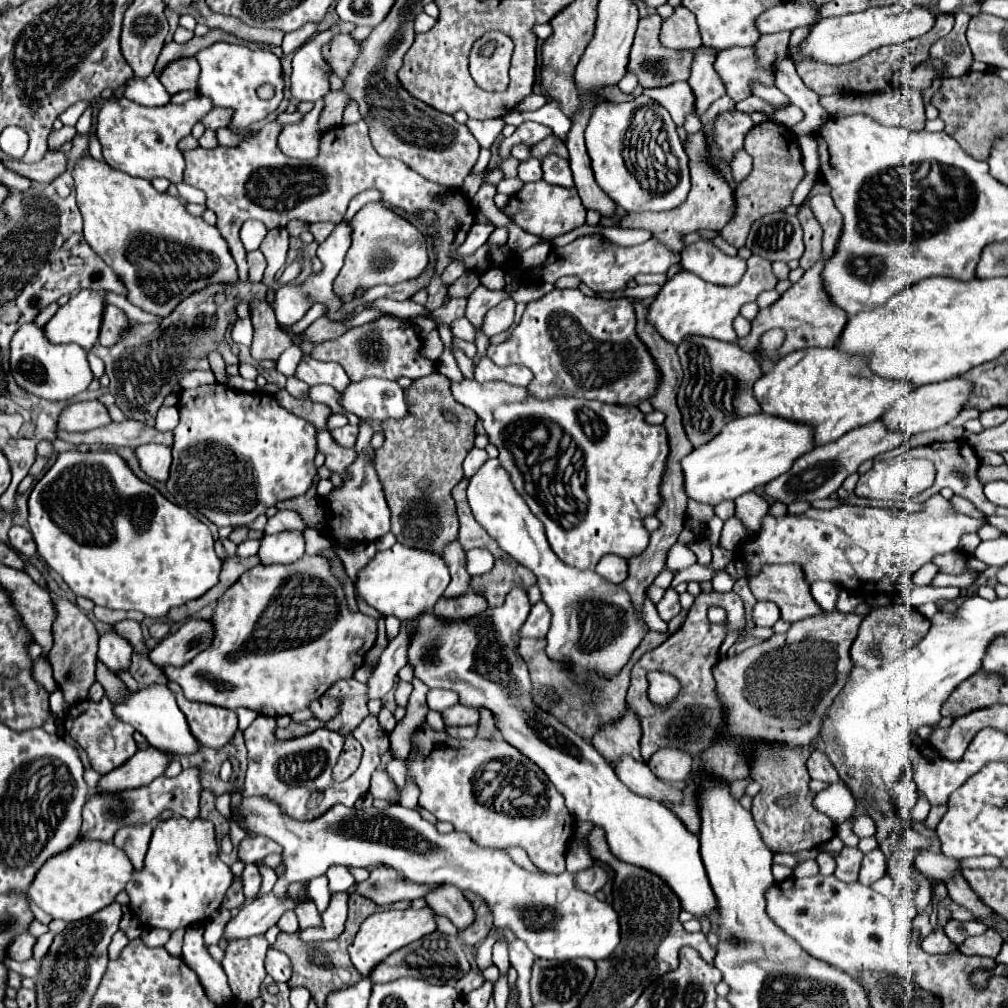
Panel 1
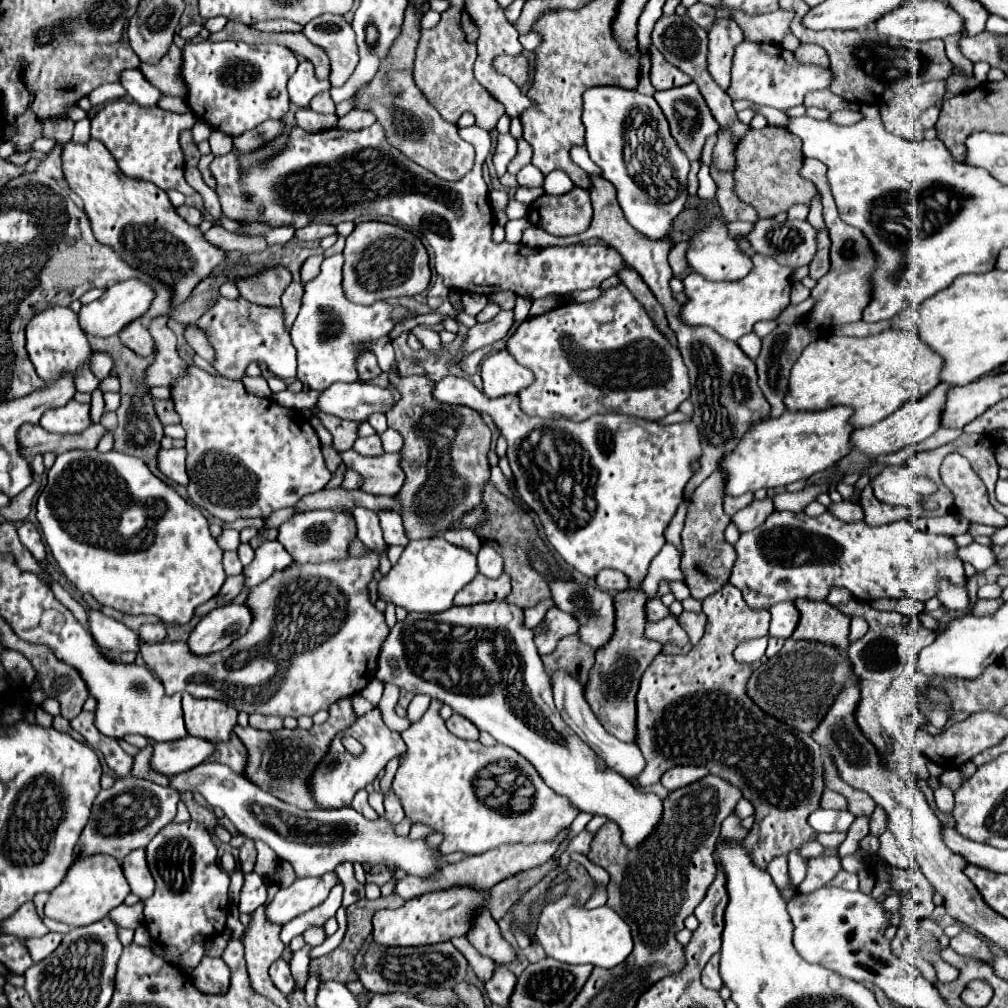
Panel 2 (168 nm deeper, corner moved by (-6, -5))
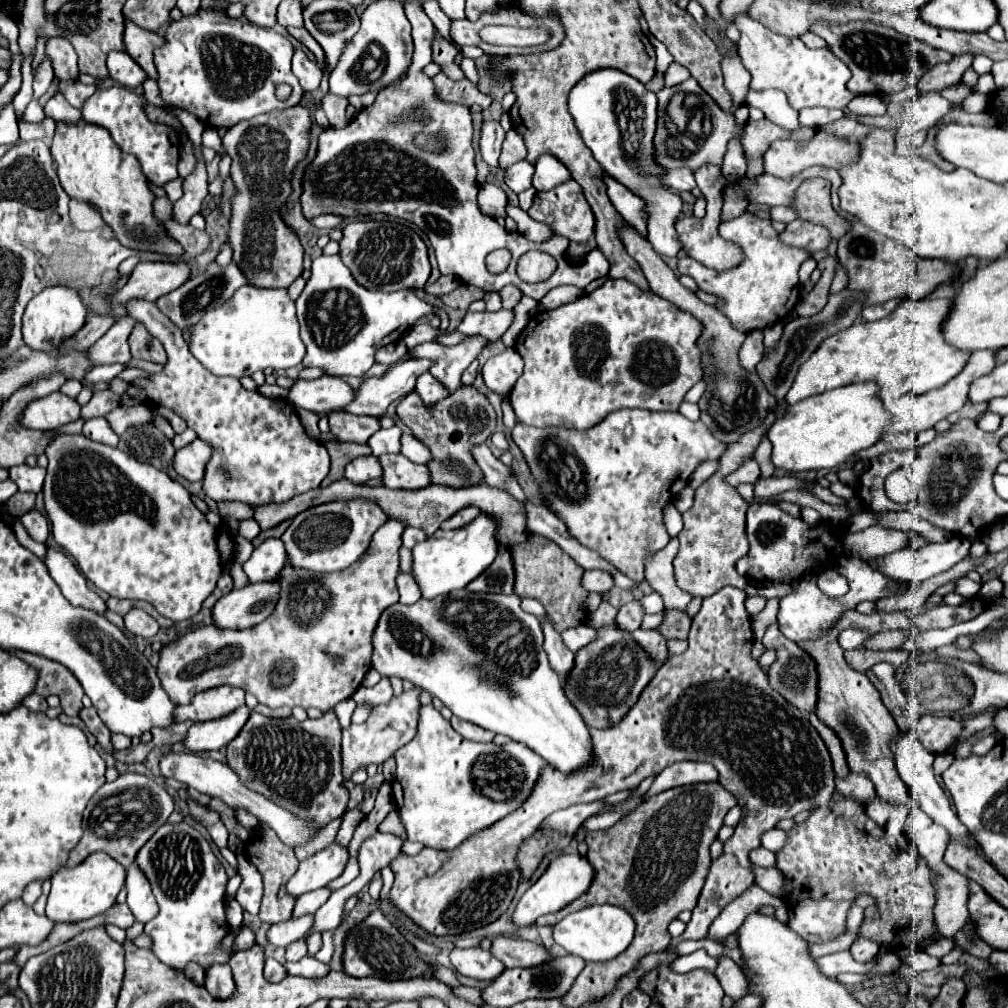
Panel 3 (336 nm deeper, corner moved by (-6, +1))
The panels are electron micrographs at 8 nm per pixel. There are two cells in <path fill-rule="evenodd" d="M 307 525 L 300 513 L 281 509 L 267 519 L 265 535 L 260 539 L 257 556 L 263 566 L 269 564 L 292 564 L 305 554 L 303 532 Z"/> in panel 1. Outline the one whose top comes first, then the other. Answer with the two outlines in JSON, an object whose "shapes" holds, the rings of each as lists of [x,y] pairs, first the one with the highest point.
{"shapes":[[[[281,509],[272,518],[267,519],[265,534],[279,534],[297,531],[303,533],[307,525],[300,513],[292,509]]],[[[297,531],[279,534],[265,534],[259,540],[257,556],[263,566],[269,564],[292,564],[302,559],[305,554],[305,539],[303,533]]]]}

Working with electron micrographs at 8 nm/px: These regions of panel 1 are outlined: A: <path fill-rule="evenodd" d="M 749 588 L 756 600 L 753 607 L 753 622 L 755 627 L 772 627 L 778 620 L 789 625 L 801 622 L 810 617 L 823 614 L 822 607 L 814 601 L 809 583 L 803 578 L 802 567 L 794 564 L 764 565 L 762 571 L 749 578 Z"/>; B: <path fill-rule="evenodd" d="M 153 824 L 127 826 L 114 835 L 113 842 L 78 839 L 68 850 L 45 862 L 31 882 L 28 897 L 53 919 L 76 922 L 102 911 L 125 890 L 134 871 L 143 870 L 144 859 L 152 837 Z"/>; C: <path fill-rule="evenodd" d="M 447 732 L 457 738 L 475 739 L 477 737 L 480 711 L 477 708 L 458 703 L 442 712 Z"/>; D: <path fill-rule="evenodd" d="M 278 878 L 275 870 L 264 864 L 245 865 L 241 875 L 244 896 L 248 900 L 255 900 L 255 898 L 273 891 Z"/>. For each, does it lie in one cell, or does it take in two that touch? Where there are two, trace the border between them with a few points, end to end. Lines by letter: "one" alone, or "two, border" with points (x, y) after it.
A: two, border (758, 601), (772, 601), (777, 606), (781, 619)
B: two, border (113, 842), (125, 854), (134, 870)
C: two, border (478, 725), (470, 724), (446, 728)
D: two, border (257, 865), (260, 876), (259, 895)

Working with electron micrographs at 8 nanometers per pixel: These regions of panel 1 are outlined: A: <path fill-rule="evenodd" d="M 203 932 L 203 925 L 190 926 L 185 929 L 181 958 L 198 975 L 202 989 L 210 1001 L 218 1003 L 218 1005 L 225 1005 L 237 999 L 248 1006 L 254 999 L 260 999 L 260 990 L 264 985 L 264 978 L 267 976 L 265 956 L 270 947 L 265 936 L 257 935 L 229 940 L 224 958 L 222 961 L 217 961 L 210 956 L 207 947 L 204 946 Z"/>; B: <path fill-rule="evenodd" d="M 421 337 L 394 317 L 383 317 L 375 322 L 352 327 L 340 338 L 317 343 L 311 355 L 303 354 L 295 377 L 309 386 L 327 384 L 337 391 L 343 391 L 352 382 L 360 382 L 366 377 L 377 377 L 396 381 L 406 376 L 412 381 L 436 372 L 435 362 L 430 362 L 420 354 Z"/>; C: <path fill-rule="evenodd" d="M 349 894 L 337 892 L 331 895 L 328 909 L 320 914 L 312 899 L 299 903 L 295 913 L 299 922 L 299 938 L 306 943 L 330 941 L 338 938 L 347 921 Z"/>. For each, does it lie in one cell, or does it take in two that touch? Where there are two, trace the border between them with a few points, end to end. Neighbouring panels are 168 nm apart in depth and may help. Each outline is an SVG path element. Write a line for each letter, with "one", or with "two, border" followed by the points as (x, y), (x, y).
A: two, border (221, 961), (227, 980), (234, 999)
B: two, border (310, 355), (320, 360), (336, 361), (350, 380)
C: two, border (321, 914), (322, 924), (320, 926), (307, 927), (300, 930)

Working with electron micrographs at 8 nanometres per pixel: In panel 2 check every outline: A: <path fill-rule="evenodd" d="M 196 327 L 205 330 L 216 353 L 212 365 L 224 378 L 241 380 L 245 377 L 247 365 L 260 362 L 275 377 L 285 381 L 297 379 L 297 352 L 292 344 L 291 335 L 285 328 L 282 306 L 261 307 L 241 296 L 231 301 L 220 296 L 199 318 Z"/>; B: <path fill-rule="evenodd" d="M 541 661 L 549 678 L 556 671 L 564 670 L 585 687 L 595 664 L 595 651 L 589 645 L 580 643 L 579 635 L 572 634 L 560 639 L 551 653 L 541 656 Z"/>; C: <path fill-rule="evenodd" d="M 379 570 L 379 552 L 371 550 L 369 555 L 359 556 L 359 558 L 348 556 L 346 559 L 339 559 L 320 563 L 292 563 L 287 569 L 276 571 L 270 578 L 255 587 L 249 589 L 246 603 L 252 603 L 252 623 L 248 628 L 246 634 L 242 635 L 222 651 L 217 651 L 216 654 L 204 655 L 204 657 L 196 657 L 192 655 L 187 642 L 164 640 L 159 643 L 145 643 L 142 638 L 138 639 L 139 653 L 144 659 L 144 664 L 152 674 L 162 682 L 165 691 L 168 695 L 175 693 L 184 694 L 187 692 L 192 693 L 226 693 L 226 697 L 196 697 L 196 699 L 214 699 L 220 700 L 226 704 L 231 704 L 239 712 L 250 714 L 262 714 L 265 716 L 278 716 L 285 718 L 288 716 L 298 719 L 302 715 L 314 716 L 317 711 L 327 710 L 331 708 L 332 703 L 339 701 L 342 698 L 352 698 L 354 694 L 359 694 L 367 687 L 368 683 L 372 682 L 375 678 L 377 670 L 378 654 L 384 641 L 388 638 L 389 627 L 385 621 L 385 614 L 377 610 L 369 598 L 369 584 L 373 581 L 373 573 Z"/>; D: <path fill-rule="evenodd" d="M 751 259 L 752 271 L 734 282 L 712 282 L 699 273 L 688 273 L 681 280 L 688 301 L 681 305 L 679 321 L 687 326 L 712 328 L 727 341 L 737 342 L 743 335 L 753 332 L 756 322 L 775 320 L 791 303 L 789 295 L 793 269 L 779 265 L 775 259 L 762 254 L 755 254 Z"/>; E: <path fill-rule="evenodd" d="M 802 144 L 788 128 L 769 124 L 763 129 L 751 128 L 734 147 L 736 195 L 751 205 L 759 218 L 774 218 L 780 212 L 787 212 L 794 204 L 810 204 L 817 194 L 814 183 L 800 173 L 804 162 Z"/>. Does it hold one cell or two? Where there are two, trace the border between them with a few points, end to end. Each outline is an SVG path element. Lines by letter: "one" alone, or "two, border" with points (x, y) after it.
A: one
B: one
C: one
D: one
E: one

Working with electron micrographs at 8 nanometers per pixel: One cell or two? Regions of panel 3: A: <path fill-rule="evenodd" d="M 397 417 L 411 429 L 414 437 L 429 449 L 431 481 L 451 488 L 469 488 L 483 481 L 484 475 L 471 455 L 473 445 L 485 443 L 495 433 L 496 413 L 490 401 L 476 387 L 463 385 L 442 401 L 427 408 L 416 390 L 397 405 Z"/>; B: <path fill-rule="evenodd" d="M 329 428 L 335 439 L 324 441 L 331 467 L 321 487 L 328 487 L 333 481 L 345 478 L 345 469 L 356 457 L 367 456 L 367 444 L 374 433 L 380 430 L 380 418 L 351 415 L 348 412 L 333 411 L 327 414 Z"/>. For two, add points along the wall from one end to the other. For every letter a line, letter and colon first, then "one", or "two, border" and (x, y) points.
A: one
B: two, border (335, 439), (343, 442), (366, 444)

